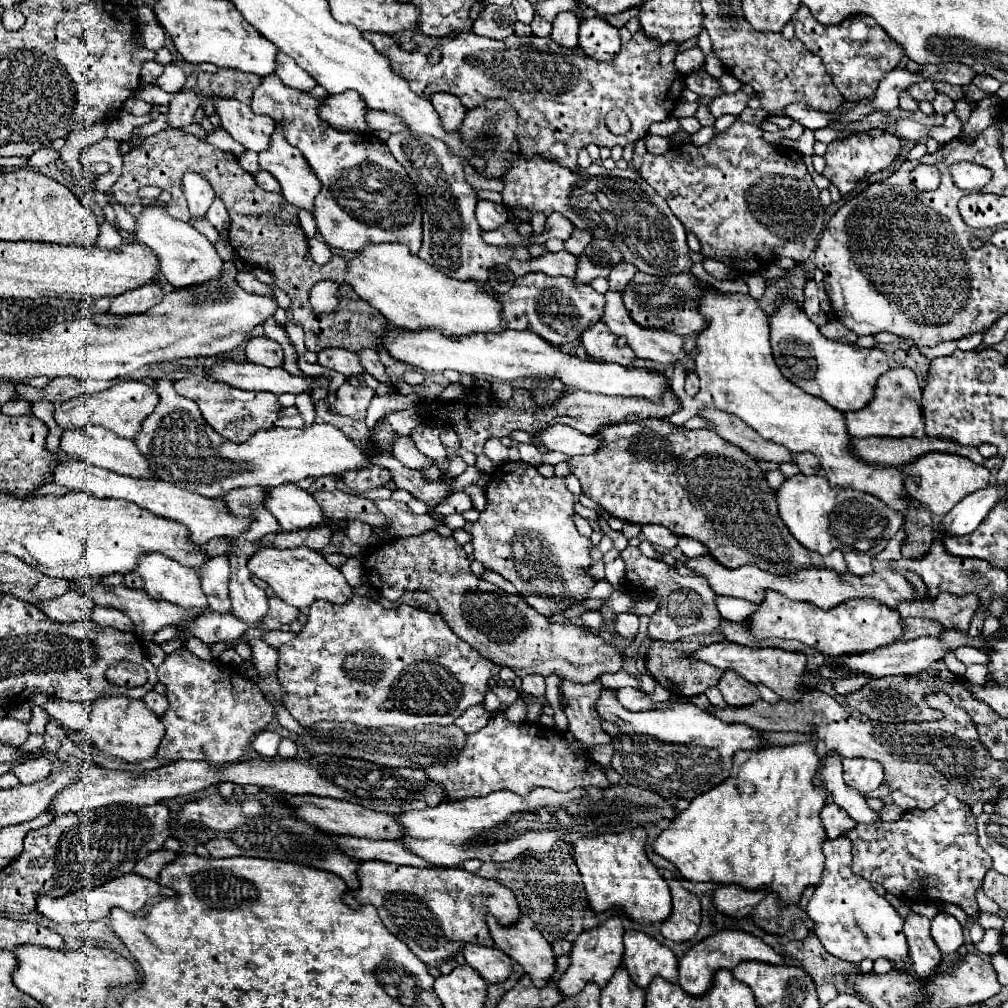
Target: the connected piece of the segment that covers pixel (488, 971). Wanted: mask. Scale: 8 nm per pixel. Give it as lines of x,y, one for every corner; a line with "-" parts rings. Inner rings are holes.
464,943
462,949
466,963
474,967
488,983
504,981
512,971
512,961
504,955
504,951
496,947
482,947
478,943

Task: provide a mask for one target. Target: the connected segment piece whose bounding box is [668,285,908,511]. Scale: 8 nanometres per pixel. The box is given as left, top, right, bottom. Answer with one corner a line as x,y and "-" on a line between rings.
704,285
702,299
698,299
698,313
706,319
704,331
696,335
696,373
700,377
700,391
688,401
682,401
682,411
670,415
670,423
684,425
706,407
732,413
756,429
764,439
780,443
792,453
814,453
826,469
830,485
866,491
896,511
908,507
902,501
902,473
894,467
858,463
850,453
850,435
842,413
830,407
824,399
806,395
780,373
770,349
768,317
754,297
722,293
712,285

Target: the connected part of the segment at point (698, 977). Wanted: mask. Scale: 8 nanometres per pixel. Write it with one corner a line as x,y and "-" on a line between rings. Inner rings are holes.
722,929
722,931
718,931
718,933
714,933
714,935
706,937
706,939
702,939
700,943
696,943
692,949
686,951
686,955
680,959
678,983
680,983
680,987
684,987
686,993
702,995
712,985
712,977
720,967
734,969
740,961
764,961
764,963
772,963
772,965
786,965
786,963
792,963
794,959
786,959
784,955
778,955
760,937
754,937
754,935
746,933
746,931

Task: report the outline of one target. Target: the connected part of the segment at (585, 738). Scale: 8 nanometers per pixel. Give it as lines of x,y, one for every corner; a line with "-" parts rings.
600,679
594,683
560,683
560,695
566,699
566,717
568,717
568,729
574,733
578,741
584,745
606,745
612,743
614,737
610,737
606,731
602,731
602,717
596,711
598,695
602,691

